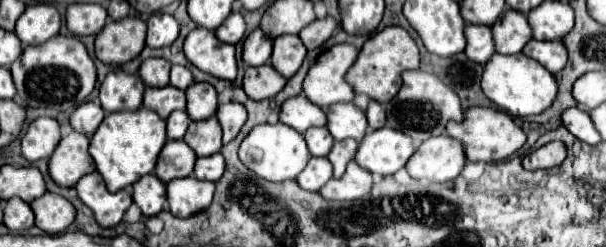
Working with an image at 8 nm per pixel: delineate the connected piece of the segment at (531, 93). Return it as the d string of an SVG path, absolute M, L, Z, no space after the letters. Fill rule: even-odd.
M493 54L489 58L489 64L485 64L481 88L485 96L499 106L499 110L511 114L511 116L531 116L547 110L555 96L557 96L557 82L551 72L547 72L541 64L527 58L525 54Z

